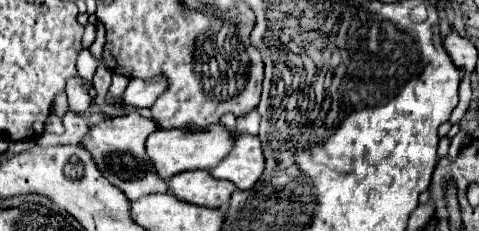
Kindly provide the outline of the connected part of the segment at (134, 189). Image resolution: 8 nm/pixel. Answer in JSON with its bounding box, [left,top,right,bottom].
[82,110,170,200]

